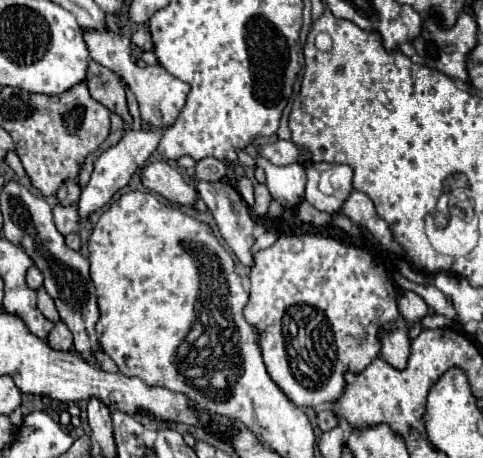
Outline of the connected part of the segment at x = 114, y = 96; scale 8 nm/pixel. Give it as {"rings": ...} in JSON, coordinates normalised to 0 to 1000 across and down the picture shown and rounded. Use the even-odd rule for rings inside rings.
{"rings":[[[188,135],[184,153],[180,153],[180,188],[188,210],[209,223],[217,236],[226,236],[230,245],[246,249],[263,271],[271,271],[271,249],[263,240],[263,223],[259,223],[259,192],[251,183],[251,170],[230,157],[226,148]]]}

